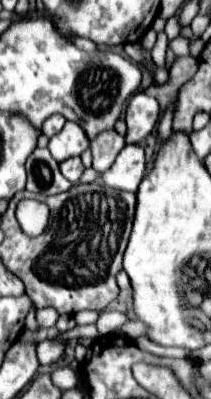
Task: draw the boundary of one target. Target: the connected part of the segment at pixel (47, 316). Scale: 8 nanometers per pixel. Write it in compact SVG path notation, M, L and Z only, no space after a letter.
M51 307L37 311L37 323L39 323L39 327L53 327L57 319L59 319L59 313L55 309L51 309Z

